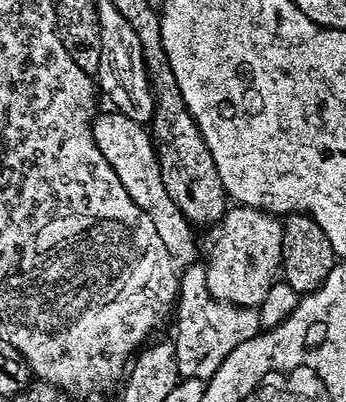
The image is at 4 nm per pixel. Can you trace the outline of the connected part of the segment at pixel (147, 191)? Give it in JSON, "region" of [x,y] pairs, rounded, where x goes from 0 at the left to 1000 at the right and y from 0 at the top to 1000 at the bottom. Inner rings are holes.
{"region":[[[312,271],[306,281],[280,284],[277,299],[269,301],[266,333],[298,393],[318,405],[321,420],[353,450],[364,480],[387,498],[393,512],[428,530],[436,552],[448,557],[462,595],[474,597],[506,662],[535,669],[569,657],[578,639],[561,590],[564,572],[480,478],[436,328],[364,284]]]}

